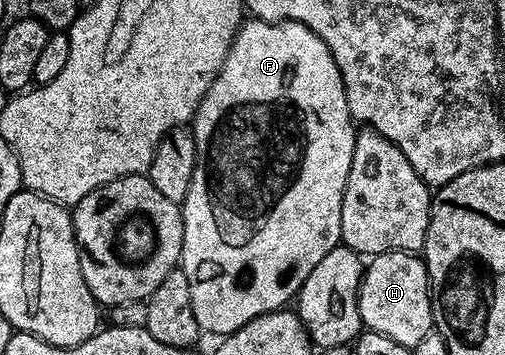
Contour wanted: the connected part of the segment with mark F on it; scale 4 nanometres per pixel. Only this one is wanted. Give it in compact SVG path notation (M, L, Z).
M250 17L239 27L218 76L212 81L206 96L198 102L198 111L192 120L192 130L196 141L196 169L192 173L192 185L188 185L186 200L180 205L180 269L188 277L188 285L192 289L190 308L192 313L196 313L199 328L203 332L211 331L212 334L218 335L217 337L225 337L264 313L283 310L289 304L286 302L289 299L291 302L297 296L308 273L312 273L312 269L320 265L320 260L333 247L342 243L342 202L348 181L348 169L352 165L356 123L350 117L342 74L332 57L329 45L302 23L269 23Z

